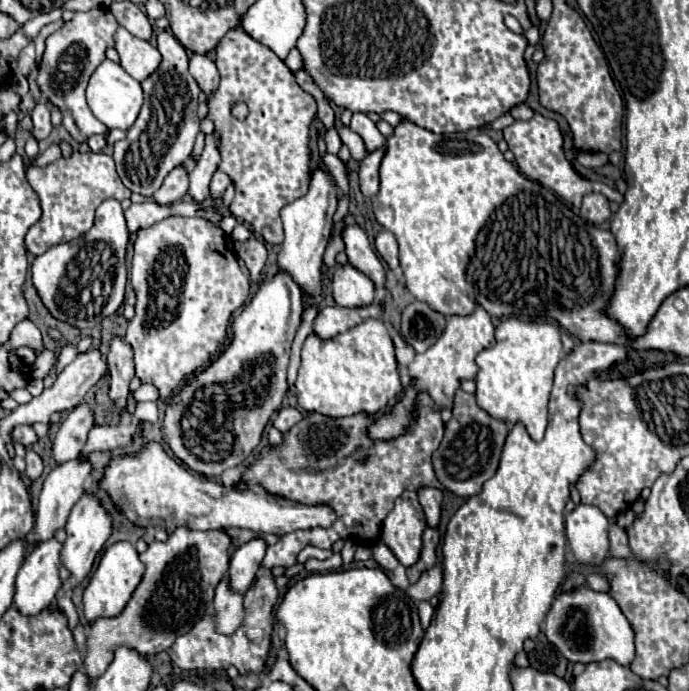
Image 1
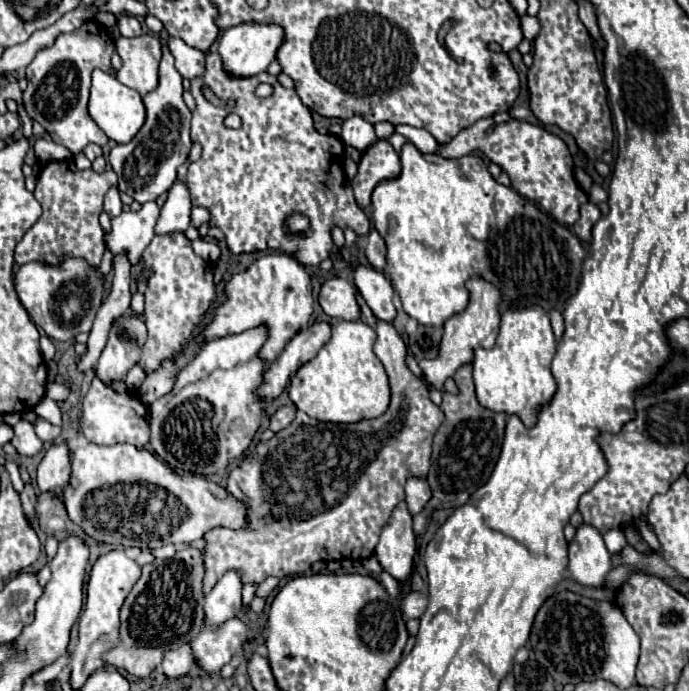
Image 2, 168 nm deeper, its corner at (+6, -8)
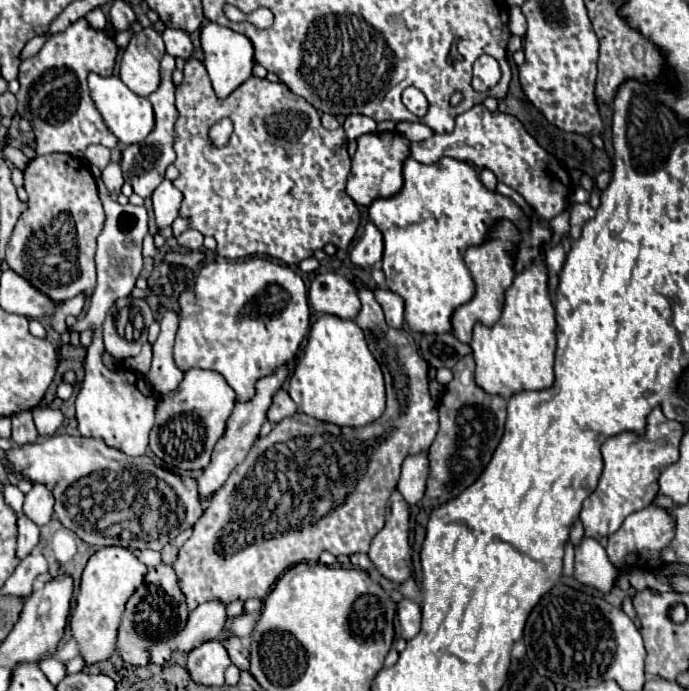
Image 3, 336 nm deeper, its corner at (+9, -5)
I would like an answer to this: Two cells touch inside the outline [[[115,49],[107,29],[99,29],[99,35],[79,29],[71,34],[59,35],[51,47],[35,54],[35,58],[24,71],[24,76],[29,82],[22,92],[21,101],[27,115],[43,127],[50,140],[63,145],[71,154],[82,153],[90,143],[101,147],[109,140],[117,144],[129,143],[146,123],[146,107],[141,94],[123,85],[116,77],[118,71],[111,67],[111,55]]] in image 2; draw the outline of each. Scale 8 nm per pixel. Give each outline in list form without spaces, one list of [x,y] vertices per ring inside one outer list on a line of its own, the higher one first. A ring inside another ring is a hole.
[[[79,29],[71,34],[59,35],[51,47],[35,54],[24,71],[29,82],[22,92],[21,101],[27,115],[43,127],[50,140],[63,145],[71,154],[82,153],[90,143],[103,147],[109,141],[109,137],[89,115],[88,102],[94,69],[117,76],[118,71],[111,67],[111,55],[115,49],[107,29],[99,29],[99,35]]]
[[[94,69],[91,74],[90,98],[88,102],[89,115],[98,127],[117,144],[131,142],[146,123],[146,107],[141,94],[127,85],[123,85],[114,74]]]

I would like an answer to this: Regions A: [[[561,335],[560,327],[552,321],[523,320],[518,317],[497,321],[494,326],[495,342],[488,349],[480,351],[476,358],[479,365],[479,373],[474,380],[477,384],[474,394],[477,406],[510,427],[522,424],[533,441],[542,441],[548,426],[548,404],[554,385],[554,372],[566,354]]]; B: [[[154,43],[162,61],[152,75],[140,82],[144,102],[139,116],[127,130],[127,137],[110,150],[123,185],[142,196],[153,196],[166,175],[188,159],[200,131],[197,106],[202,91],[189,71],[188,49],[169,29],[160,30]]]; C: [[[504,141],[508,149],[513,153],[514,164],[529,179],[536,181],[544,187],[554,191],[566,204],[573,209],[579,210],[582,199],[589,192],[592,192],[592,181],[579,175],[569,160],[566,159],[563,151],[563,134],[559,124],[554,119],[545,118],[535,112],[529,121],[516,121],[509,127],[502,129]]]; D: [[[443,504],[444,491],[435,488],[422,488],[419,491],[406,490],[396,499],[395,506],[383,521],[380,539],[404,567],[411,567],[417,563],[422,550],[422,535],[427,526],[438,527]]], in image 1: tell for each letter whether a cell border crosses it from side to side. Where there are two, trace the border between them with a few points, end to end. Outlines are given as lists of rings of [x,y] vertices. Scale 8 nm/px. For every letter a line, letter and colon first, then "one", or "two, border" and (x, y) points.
A: one
B: one
C: one
D: two, border (416, 491), (422, 508), (427, 525)

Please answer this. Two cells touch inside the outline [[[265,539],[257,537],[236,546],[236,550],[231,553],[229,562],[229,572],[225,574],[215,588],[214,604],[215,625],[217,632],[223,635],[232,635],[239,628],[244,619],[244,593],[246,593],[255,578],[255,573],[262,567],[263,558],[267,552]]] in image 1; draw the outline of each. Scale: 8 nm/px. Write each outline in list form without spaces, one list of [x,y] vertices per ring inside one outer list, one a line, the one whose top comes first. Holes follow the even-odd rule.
[[[261,537],[236,546],[236,550],[231,553],[228,572],[231,587],[235,591],[242,594],[248,591],[255,578],[255,573],[262,567],[267,547],[265,539]]]
[[[225,574],[215,588],[214,604],[217,632],[232,635],[244,619],[244,594],[231,587],[229,574]]]

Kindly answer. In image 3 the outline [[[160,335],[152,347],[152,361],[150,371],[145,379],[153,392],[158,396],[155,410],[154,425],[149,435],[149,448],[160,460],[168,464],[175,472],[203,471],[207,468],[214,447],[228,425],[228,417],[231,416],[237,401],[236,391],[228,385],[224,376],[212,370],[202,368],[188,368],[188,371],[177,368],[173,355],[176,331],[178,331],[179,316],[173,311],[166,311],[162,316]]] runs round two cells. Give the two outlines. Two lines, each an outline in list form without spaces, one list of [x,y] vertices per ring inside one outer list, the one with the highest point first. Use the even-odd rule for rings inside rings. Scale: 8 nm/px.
[[[166,311],[162,316],[160,335],[152,347],[150,371],[145,379],[157,396],[164,396],[180,385],[183,370],[177,368],[173,355],[179,316],[173,311]]]
[[[192,367],[183,374],[183,380],[173,392],[158,396],[149,448],[175,472],[203,471],[218,440],[224,436],[237,401],[236,391],[216,371]]]

